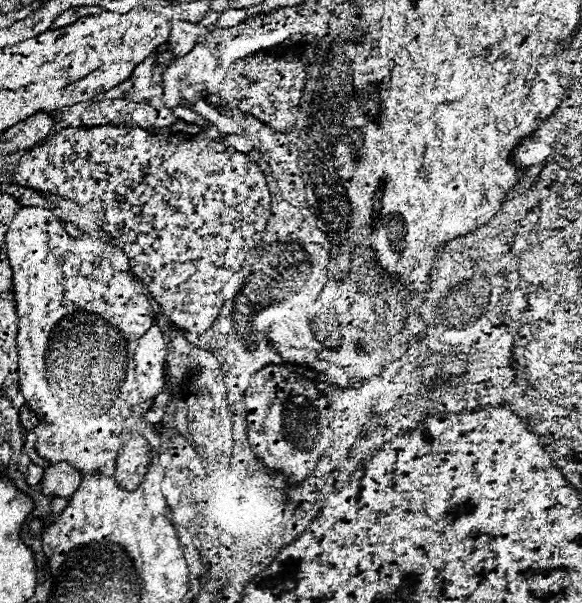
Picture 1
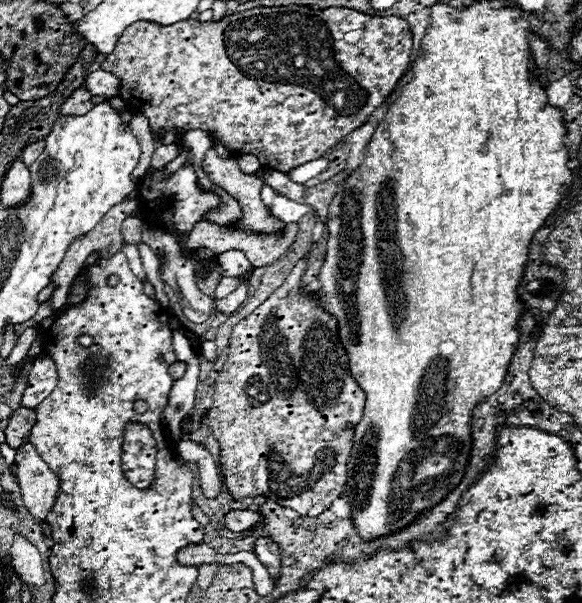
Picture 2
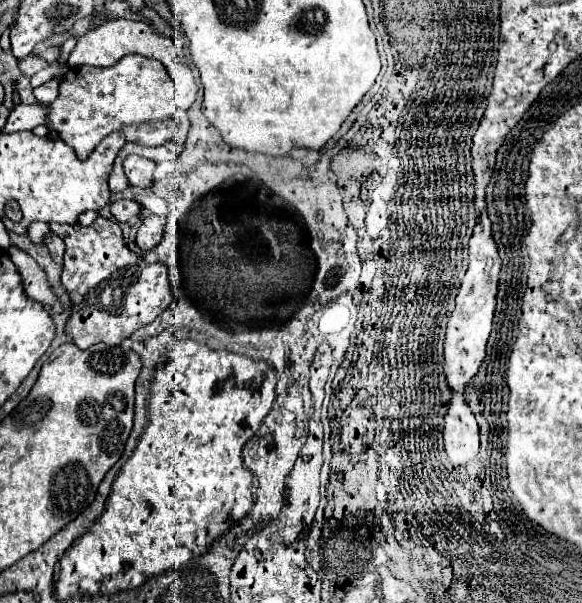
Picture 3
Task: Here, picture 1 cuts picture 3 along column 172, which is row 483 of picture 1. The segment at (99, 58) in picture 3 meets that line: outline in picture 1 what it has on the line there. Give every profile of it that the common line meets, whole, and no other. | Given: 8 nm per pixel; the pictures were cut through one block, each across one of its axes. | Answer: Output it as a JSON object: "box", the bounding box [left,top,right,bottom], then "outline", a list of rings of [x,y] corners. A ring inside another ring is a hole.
{"box":[44,466,80,498],"outline":[[[72,466],[64,468],[46,468],[44,472],[44,494],[52,494],[56,498],[70,498],[80,488],[80,472]]]}

